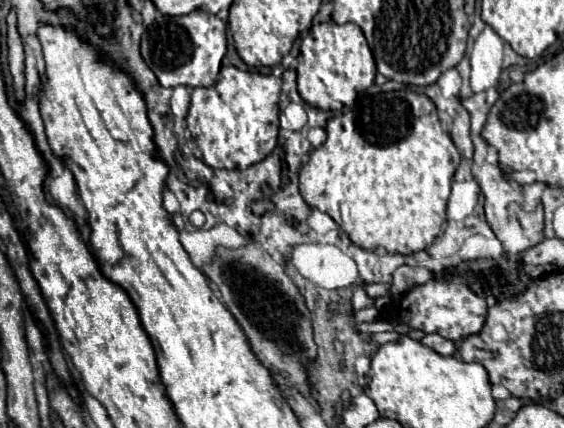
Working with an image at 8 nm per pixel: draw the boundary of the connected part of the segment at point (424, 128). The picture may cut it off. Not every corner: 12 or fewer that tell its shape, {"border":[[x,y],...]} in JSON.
{"border":[[363,95],[299,171],[361,249],[427,249],[461,161],[433,101]]}

